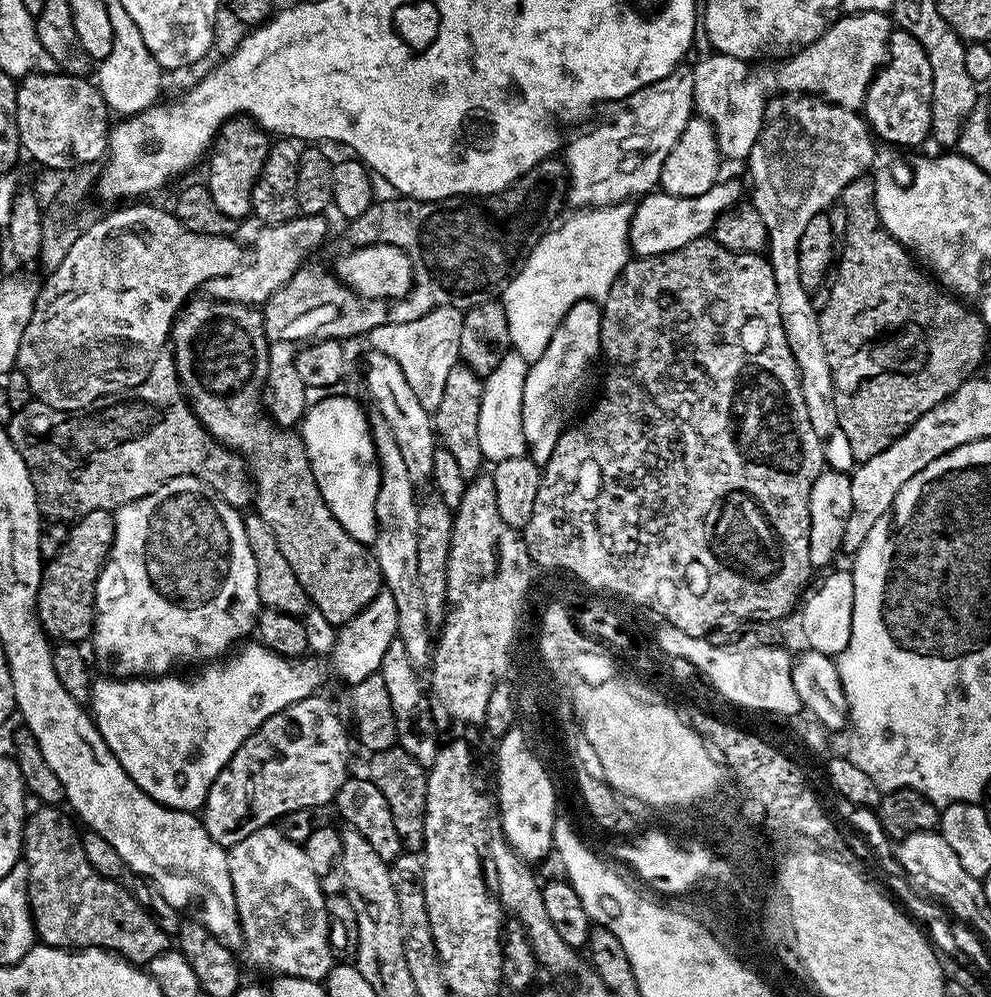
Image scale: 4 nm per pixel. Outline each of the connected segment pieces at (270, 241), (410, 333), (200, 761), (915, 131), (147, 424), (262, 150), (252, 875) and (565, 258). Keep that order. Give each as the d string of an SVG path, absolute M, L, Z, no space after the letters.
M297 215L296 219L285 224L273 224L261 227L256 236L256 245L252 248L252 257L247 257L236 271L228 276L210 278L202 285L202 292L207 299L221 300L231 304L263 305L290 277L305 263L304 255L312 252L324 240L328 224L323 215Z
M435 308L414 322L383 324L367 333L370 348L394 358L410 382L415 397L429 414L435 413L438 402L442 402L442 390L450 370L460 360L460 339L464 312L458 308Z
M259 642L247 644L245 643L243 645L245 648L241 652L233 651L231 654L225 655L219 662L205 663L203 667L196 670L201 670L201 672L194 673L192 677L165 674L151 678L117 678L115 675L109 674L109 676L102 677L101 680L100 677L93 679L90 715L96 721L96 729L102 734L106 746L110 746L114 758L118 758L122 770L126 770L126 774L130 774L130 778L134 783L147 796L157 800L159 804L164 804L168 808L176 808L179 812L195 813L197 810L203 809L214 778L218 778L218 774L228 765L232 755L243 746L246 738L250 738L258 731L262 726L262 722L266 722L274 714L281 712L282 709L289 708L294 702L305 700L305 698L313 695L319 689L316 687L320 684L320 668L312 661L315 659L301 658L299 660L287 660L284 656L279 656L277 652L271 652L265 644Z
M894 30L888 39L888 58L876 73L876 77L868 84L868 93L864 99L862 115L868 121L869 129L877 137L880 136L888 144L897 144L900 148L916 148L928 135L934 132L932 127L932 91L934 90L934 74L930 70L930 62L922 42L909 32Z
M175 355L157 356L143 382L100 407L77 414L33 402L22 409L24 421L11 437L30 470L45 517L75 522L90 510L115 510L179 476L197 476L237 510L253 503L249 465L239 452L221 444L192 412L176 372Z
M234 116L221 126L207 157L208 178L206 185L219 210L236 221L243 221L252 211L252 186L270 147L269 133L247 116Z
M276 826L259 828L250 834L250 838L242 838L233 848L227 849L228 865L230 866L230 882L234 890L234 902L236 903L236 913L240 919L240 934L242 937L243 951L248 951L248 960L256 968L265 968L266 971L272 972L276 976L293 976L302 980L323 981L334 965L334 955L331 944L328 941L328 914L324 908L326 893L320 889L320 880L314 874L310 866L310 858L304 851L303 844L295 844L288 837L287 832Z
M608 204L605 208L590 208L577 211L576 216L569 218L565 224L557 226L553 232L545 231L534 250L527 256L520 273L506 286L502 303L506 310L506 322L510 322L510 338L508 339L511 351L522 354L526 363L533 364L550 346L550 338L554 330L562 322L570 306L579 300L603 301L610 286L618 278L630 259L630 245L628 243L628 221L632 218L633 205Z

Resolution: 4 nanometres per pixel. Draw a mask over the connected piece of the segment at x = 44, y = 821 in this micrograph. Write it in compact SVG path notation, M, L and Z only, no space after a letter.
M40 806L37 809L24 824L22 863L28 870L28 908L32 911L32 927L39 943L50 948L103 948L137 966L147 966L151 960L157 960L163 952L169 951L169 933L154 922L140 901L128 893L119 879L98 874L98 870L86 862L82 832L77 821L60 806Z

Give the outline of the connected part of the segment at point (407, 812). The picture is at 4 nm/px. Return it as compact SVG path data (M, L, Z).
M401 746L373 752L367 759L367 779L372 780L378 790L382 790L382 798L386 798L386 806L390 806L390 818L394 818L394 830L398 833L401 849L408 854L423 853L426 834L426 769Z

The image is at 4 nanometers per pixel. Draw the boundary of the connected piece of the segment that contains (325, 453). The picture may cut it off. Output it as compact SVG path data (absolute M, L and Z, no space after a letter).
M328 394L325 400L320 400L316 405L313 403L311 407L305 411L302 421L302 435L304 437L304 445L308 451L310 458L310 466L314 478L318 482L318 490L322 494L322 498L328 503L328 508L334 514L334 518L338 518L338 522L343 526L350 535L358 542L366 545L371 545L376 539L376 503L378 502L378 490L380 489L380 465L376 454L376 443L372 440L372 430L370 427L369 417L364 417L364 412L360 409L360 404L356 400L351 400L348 396L332 396L336 394Z

